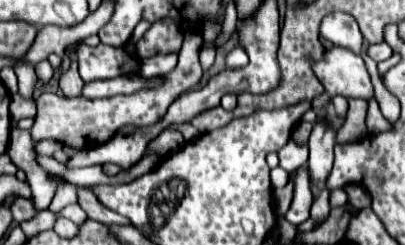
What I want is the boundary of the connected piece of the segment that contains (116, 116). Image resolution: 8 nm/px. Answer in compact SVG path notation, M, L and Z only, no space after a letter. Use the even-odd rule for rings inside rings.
M186 31L184 35L184 45L178 53L178 65L172 73L168 73L164 79L166 83L158 89L144 89L138 91L134 95L116 95L116 97L108 97L108 99L86 99L86 97L64 97L64 95L56 95L56 93L42 93L36 99L36 107L38 107L38 115L32 127L32 139L40 141L40 139L58 139L70 147L92 147L98 143L108 141L120 127L132 123L132 125L152 125L156 121L162 119L162 115L166 113L166 109L170 107L170 103L194 89L202 77L202 67L198 61L198 53L202 47L202 33L200 31Z

